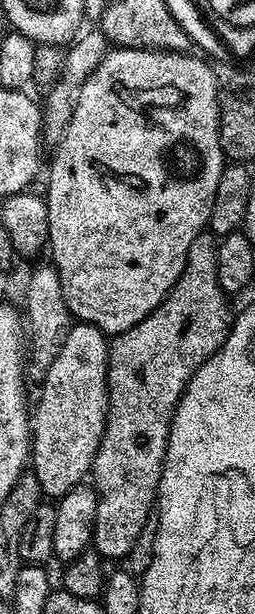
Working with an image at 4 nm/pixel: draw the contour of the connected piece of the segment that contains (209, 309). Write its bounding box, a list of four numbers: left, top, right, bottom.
[93,233,233,561]

